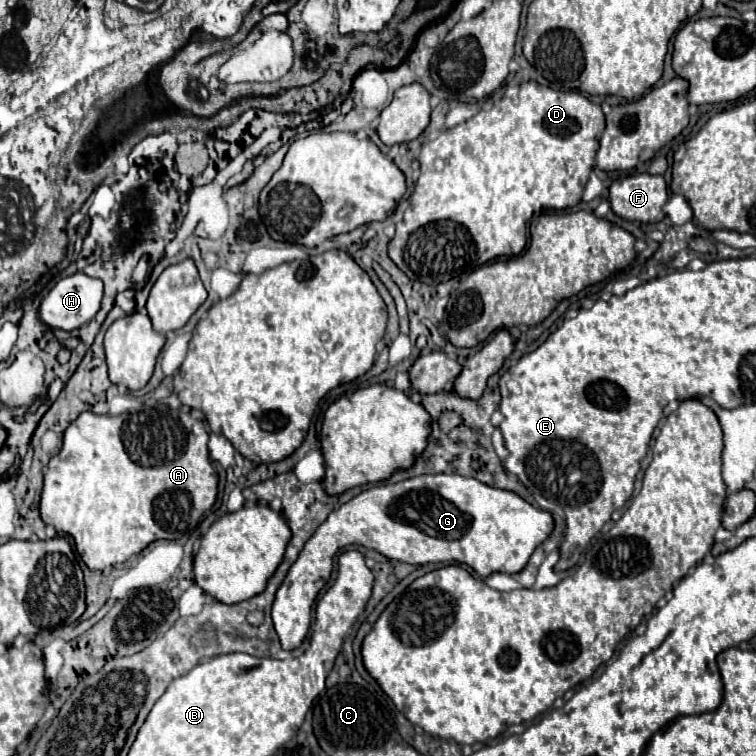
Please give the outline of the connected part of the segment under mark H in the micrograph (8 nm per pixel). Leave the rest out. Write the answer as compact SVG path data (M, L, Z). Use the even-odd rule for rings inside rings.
M79 272L79 274L73 274L73 276L67 276L63 280L59 280L47 292L47 296L41 300L37 316L49 328L71 332L71 330L77 330L83 324L87 324L97 314L97 310L101 306L101 298L103 298L103 284L101 284L101 280L87 278L83 272Z

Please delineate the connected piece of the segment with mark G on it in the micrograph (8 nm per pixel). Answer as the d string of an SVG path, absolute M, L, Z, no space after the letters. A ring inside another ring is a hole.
M429 474L417 476L409 480L401 480L397 484L381 484L369 490L363 490L341 508L329 514L329 518L315 530L315 534L307 540L295 564L289 568L281 588L275 594L273 602L273 624L279 634L283 650L295 650L307 636L311 626L311 606L319 594L319 590L327 584L333 572L333 558L343 546L359 544L365 548L373 548L387 558L407 562L407 564L467 564L479 576L489 576L493 572L517 574L525 568L533 550L547 540L553 530L553 518L549 512L531 506L519 494L491 488L475 478L459 476L459 474Z

